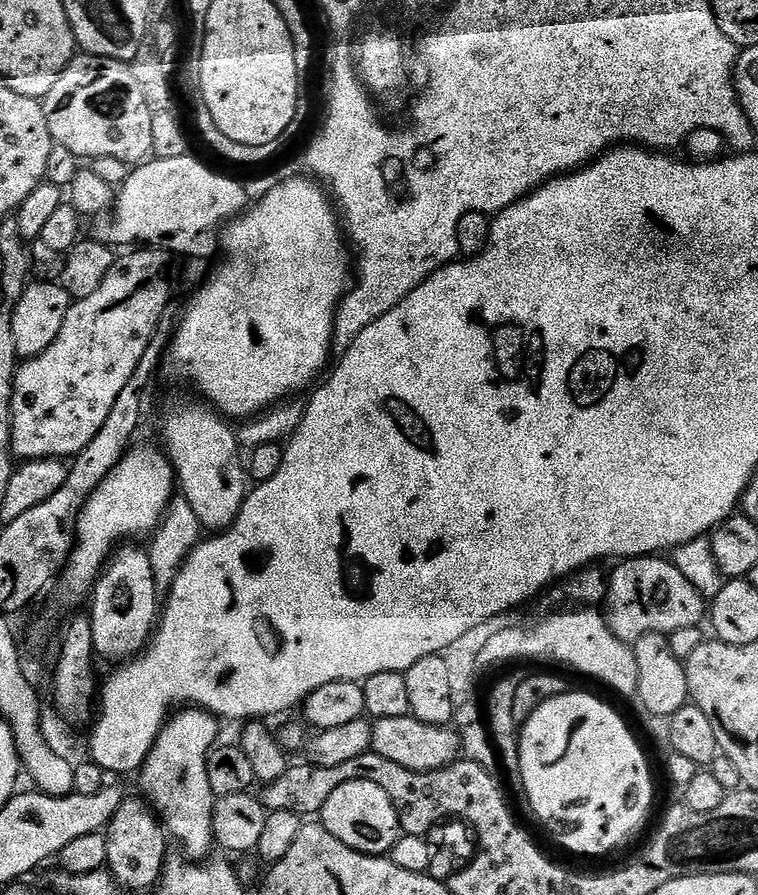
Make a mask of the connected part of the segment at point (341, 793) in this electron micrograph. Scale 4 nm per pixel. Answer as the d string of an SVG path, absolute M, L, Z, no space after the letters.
M351 780L338 786L338 790L326 798L326 806L322 806L318 820L326 831L337 836L346 846L367 856L387 857L402 835L400 813L392 805L386 790L382 790L382 786L373 780Z

